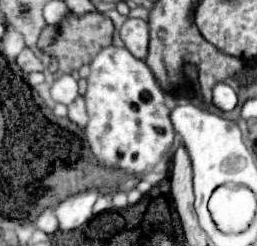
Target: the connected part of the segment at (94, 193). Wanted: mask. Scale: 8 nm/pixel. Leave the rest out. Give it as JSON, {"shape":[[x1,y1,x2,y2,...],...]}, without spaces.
{"shape":[[86,190,60,202,54,210,60,222,60,230,76,230,84,226,92,218,92,206,96,198,98,198,98,190]]}

